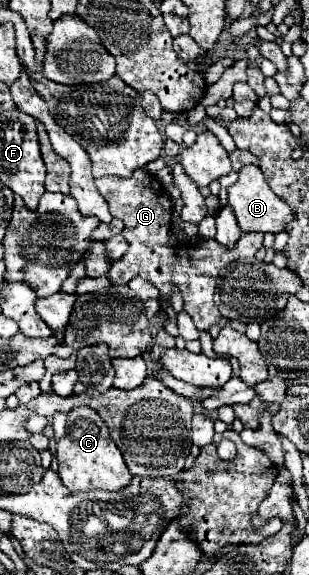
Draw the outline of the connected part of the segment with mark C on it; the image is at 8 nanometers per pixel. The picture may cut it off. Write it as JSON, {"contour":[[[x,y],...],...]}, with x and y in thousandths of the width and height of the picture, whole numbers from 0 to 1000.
{"contour":[[[288,706],[236,710],[217,720],[217,755],[184,772],[184,800],[191,800],[191,828],[230,856],[385,852],[411,845],[430,831],[430,824],[405,810],[385,779],[366,772],[353,758],[346,737]]]}

